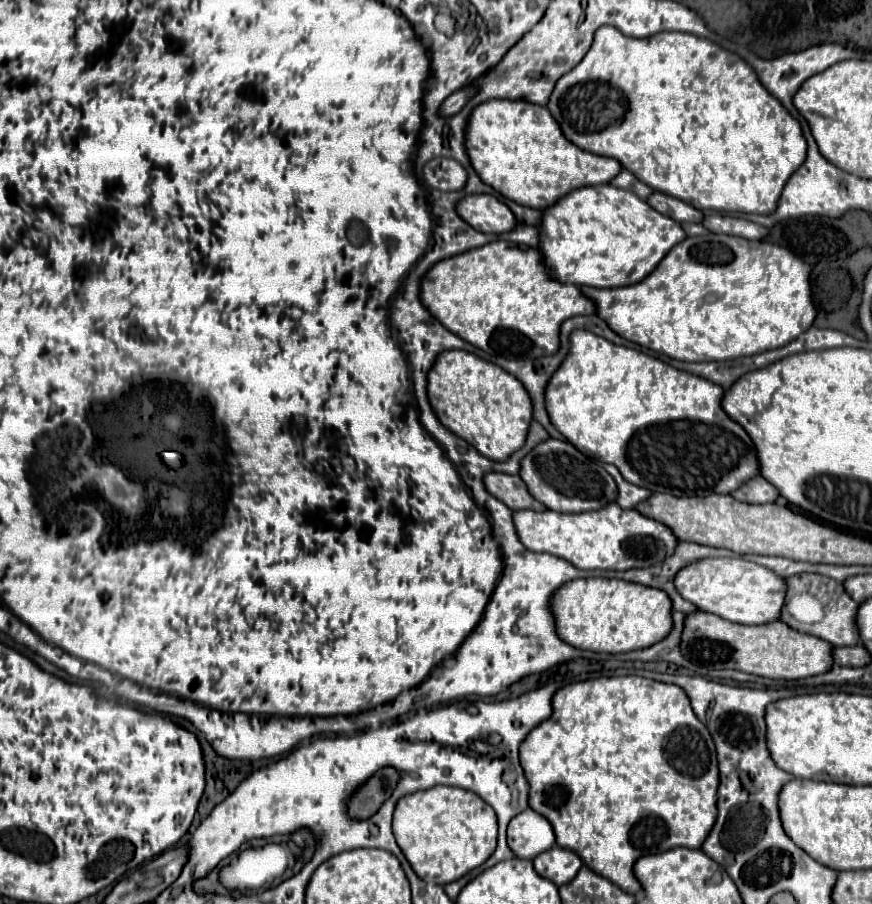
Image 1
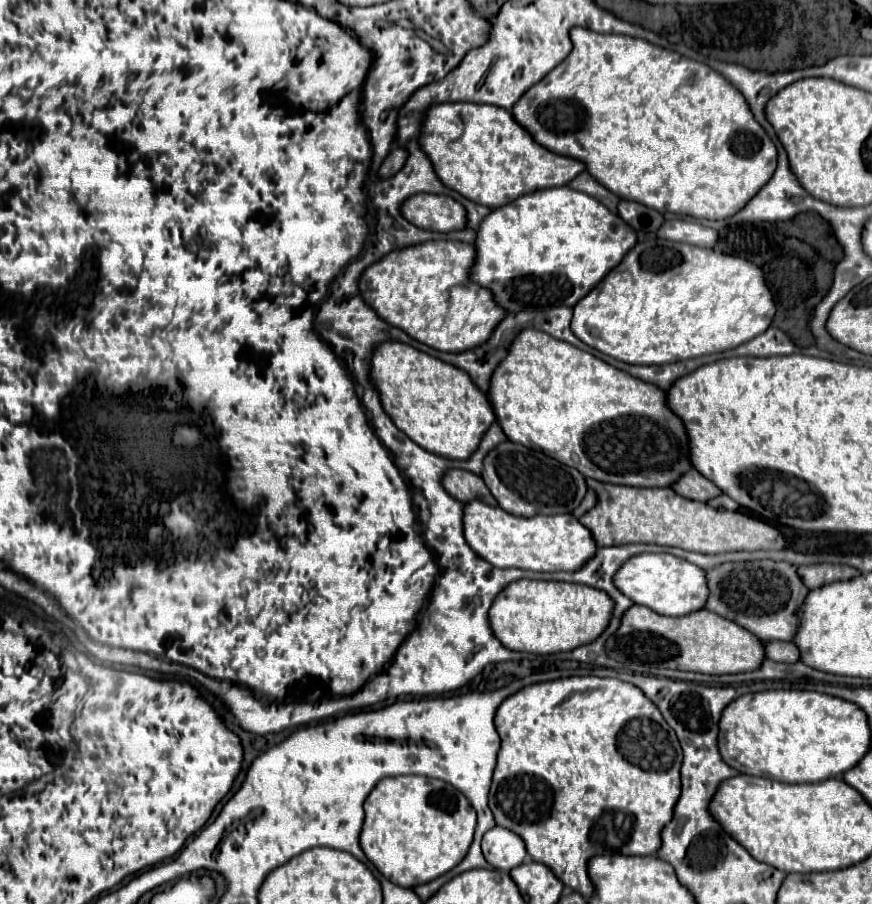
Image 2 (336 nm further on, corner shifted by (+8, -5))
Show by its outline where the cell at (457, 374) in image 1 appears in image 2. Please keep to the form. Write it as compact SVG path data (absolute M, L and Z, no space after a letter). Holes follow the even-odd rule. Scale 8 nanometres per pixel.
M383 342L373 354L373 384L395 426L415 444L451 460L467 460L497 420L487 394L473 386L469 374L409 344Z

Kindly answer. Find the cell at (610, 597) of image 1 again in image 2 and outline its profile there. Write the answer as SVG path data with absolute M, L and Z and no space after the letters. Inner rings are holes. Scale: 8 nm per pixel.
M519 580L509 584L495 598L489 610L489 622L493 626L493 634L509 650L557 654L595 642L607 630L613 618L613 608L613 598L597 588L569 582Z

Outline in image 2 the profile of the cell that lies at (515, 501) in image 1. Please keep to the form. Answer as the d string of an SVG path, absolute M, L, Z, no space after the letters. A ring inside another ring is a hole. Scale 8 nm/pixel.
M447 470L443 476L443 486L453 498L463 504L469 504L471 500L481 500L489 506L497 506L497 500L485 486L483 478L469 470Z

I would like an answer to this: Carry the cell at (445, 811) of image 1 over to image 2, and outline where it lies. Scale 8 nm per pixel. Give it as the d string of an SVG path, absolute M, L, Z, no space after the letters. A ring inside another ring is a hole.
M425 776L381 780L365 800L361 846L379 872L403 888L427 884L457 866L473 842L477 814L451 784Z

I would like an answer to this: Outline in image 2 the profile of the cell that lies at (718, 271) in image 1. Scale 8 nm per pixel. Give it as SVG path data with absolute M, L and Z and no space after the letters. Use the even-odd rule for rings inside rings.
M649 238L637 242L623 260L625 262L621 262L573 308L573 334L607 356L629 364L681 362L737 348L771 326L775 316L773 294L769 294L761 270L746 258L689 246L685 242Z

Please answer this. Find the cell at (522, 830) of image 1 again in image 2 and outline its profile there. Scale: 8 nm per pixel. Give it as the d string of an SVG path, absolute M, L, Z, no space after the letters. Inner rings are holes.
M495 826L493 830L489 830L483 836L483 854L485 860L497 868L497 870L511 870L519 864L523 864L527 850L525 850L525 842L521 842L521 838L517 838L517 834L513 834L511 830L505 830L501 826Z

